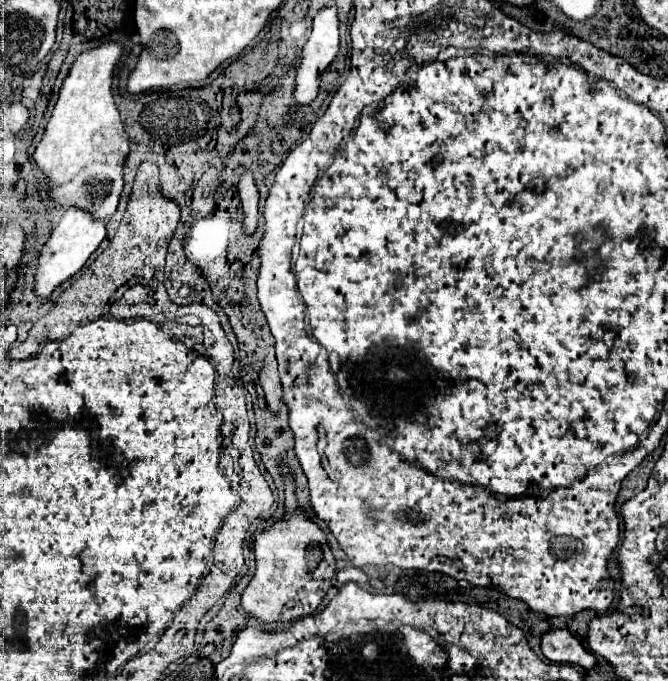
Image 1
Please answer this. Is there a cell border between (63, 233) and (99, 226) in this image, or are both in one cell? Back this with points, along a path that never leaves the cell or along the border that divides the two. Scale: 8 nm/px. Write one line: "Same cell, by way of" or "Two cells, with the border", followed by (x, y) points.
Same cell, by way of (81, 227)

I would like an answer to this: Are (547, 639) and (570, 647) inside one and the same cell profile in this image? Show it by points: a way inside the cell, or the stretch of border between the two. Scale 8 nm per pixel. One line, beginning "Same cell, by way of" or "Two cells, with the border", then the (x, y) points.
Same cell, by way of (560, 645)

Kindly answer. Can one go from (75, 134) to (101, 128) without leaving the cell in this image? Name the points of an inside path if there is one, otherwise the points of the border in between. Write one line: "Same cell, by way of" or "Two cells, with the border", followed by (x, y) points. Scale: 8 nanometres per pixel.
Same cell, by way of (88, 126)

